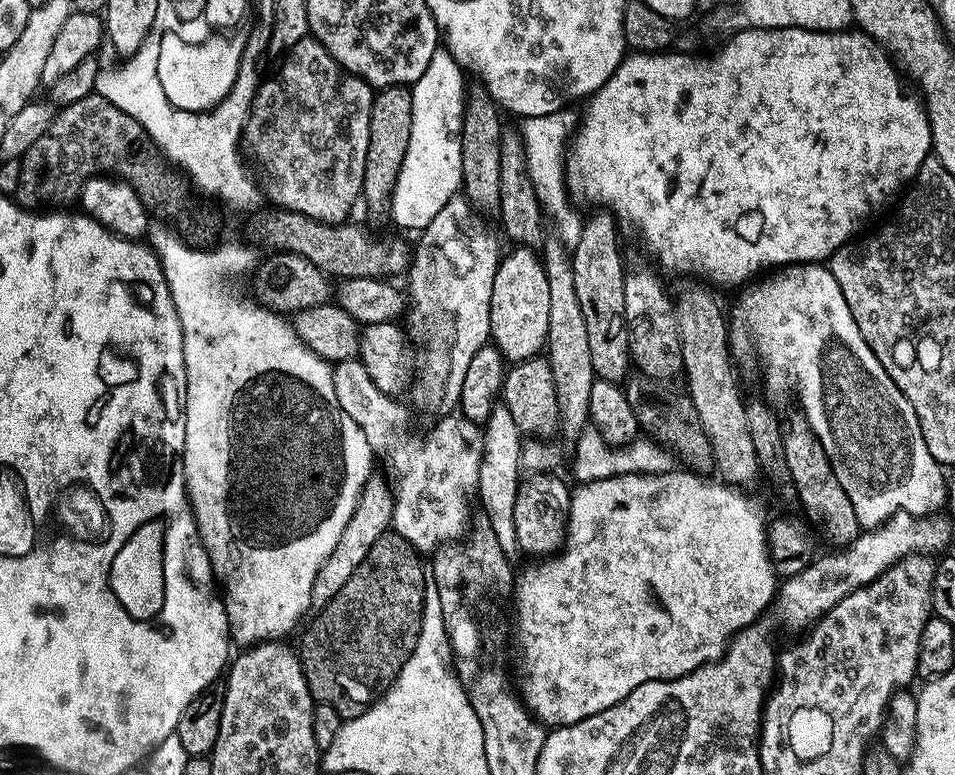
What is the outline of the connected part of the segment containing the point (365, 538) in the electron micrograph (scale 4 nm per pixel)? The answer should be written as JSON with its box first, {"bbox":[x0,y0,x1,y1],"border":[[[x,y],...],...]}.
{"bbox":[313,486,393,610],"border":[[[366,486],[360,492],[360,500],[356,504],[350,522],[346,524],[346,530],[342,532],[342,538],[338,540],[338,546],[334,546],[330,558],[326,558],[326,562],[314,578],[313,609],[319,610],[328,605],[330,598],[334,598],[334,594],[338,594],[338,590],[342,590],[342,586],[346,586],[346,582],[350,582],[350,574],[354,574],[354,570],[358,570],[362,558],[366,558],[366,554],[370,554],[370,546],[374,546],[374,542],[378,542],[378,538],[389,531],[392,523],[393,493],[389,489],[387,492],[384,488],[372,487]]]}

